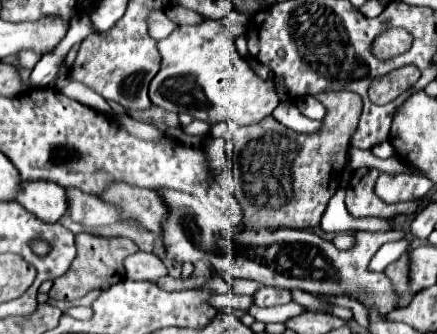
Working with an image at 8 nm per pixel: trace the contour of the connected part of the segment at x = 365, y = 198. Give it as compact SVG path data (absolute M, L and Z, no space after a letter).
M357 169L349 187L345 205L353 217L395 217L413 213L421 201L411 203L393 203L387 205L375 195L375 183L379 176L377 169Z

